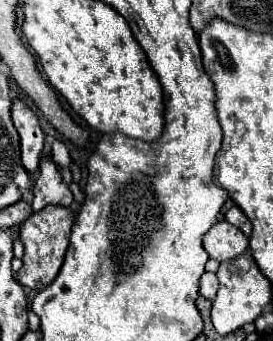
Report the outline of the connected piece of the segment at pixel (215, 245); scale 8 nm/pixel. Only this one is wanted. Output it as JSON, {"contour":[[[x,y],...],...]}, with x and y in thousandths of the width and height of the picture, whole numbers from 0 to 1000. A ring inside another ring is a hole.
{"contour":[[[799,648],[747,689],[740,718],[769,760],[850,765],[857,754],[872,754],[908,730],[908,695],[886,677],[872,677],[857,660],[828,648]]]}

